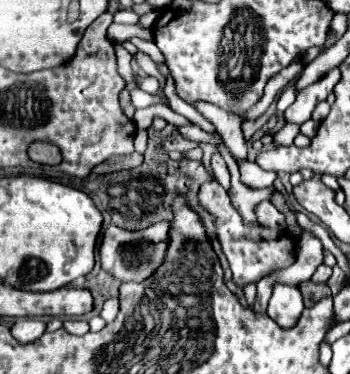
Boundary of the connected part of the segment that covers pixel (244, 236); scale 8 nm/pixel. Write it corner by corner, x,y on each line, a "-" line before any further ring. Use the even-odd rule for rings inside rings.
208,181
200,187
198,193
198,201
202,207
206,207
214,217
216,217
216,225
218,225
218,237
222,243
222,249
230,261
230,269
234,275
236,285
244,287
248,283
256,283
264,277
264,273
268,273
268,269
272,269
272,265
280,265
280,269
288,267
294,263
296,259
296,241
290,239
290,235
286,231
276,231
276,229
268,229
268,227
254,227
248,229
242,223
242,217
238,215
238,211
232,207
228,193
224,191
224,187
218,181

